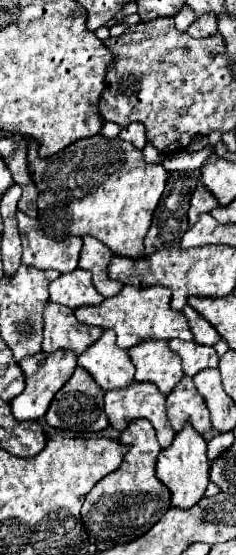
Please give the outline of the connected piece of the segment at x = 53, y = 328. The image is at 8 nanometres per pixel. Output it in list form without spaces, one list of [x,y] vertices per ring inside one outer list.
[[[51,301],[43,311],[43,323],[43,351],[47,353],[57,349],[69,349],[81,355],[93,341],[99,339],[103,331],[95,325],[79,323],[71,309]]]

